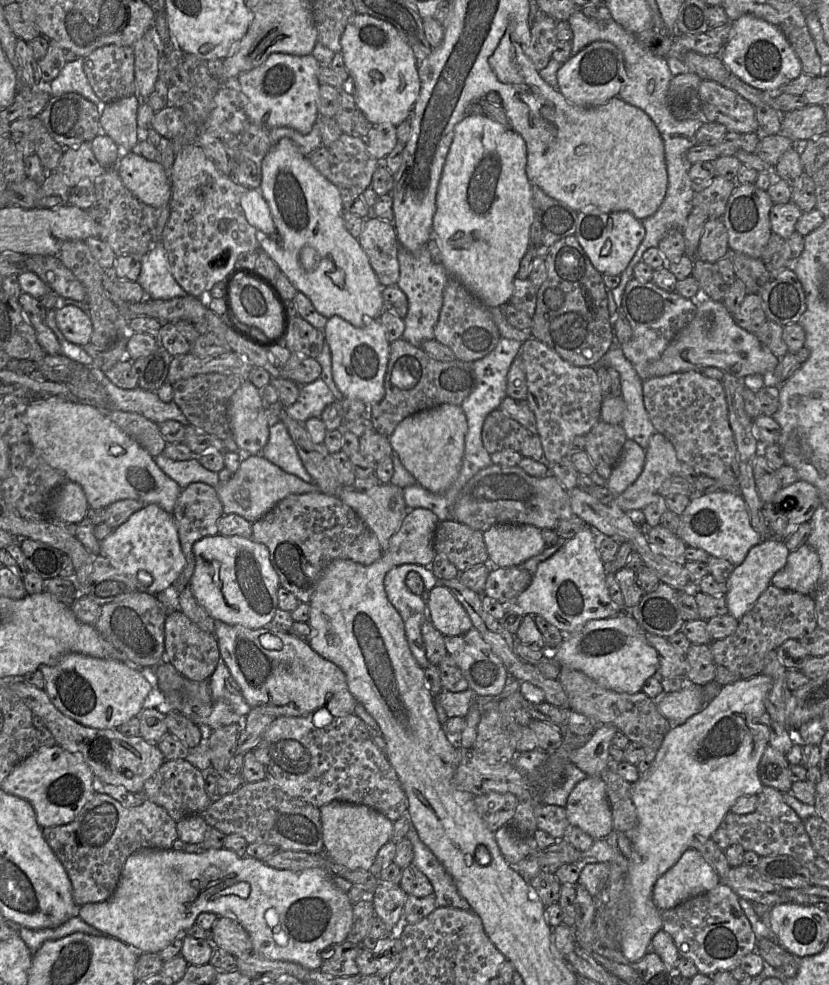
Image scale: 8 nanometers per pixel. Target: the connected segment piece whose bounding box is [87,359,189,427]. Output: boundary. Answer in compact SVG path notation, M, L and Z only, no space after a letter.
M102 359L93 360L94 362L87 367L108 394L111 400L110 411L135 412L158 425L167 420L178 421L184 427L189 424L188 419L173 400L163 402L157 392L146 391L139 387L130 390L119 388L100 369Z

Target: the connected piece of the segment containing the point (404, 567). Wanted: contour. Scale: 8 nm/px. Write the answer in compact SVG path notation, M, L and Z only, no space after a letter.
M402 564L391 569L385 576L386 595L404 622L406 639L411 653L420 667L425 669L430 662L422 637L422 626L428 618L426 598L415 595L405 583L409 572L417 572L423 579L425 591L430 592L439 584L430 567L416 564Z

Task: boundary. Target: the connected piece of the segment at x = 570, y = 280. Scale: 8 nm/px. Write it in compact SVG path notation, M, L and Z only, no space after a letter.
M567 236L553 244L545 256L547 278L538 288L530 329L533 338L555 350L575 366L595 366L617 343L608 309L608 289L577 238Z

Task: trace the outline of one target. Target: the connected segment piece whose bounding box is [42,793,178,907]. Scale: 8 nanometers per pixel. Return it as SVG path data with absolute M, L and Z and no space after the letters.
M96 793L72 822L42 829L45 841L69 877L73 901L78 907L108 900L131 854L141 849L169 850L178 839L176 822L167 812L142 799L139 806L124 807L110 796Z

